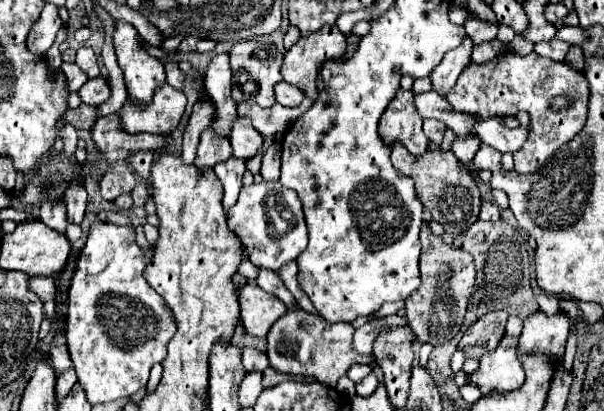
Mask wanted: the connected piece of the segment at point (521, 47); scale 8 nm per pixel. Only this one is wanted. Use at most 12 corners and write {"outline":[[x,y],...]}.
{"outline":[[515,36],[509,49],[520,56],[534,51],[534,44]]}

